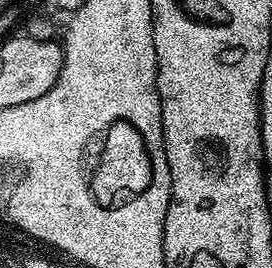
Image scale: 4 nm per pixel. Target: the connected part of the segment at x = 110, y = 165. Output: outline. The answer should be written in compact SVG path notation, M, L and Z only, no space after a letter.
M107 120L107 124L99 124L99 128L83 140L79 172L83 172L83 188L87 188L87 196L91 196L95 208L103 208L103 212L119 212L119 208L131 208L139 196L147 196L147 192L155 188L155 149L147 142L146 134L135 120Z

